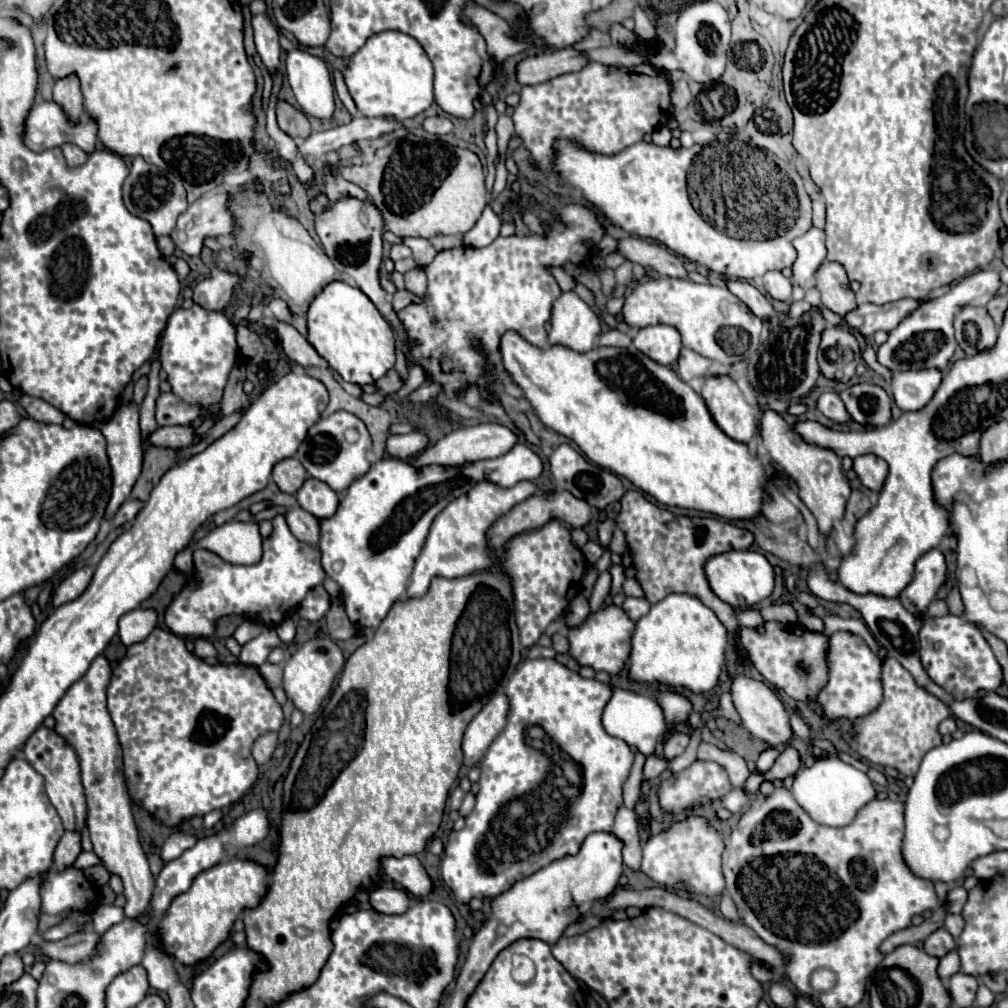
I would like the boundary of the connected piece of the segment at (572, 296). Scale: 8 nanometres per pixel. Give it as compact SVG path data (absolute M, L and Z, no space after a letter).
M561 292L561 296L553 302L551 308L551 330L549 330L549 342L551 344L563 344L577 352L587 352L595 346L595 338L601 332L599 316L591 310L591 306L581 300L575 292Z

